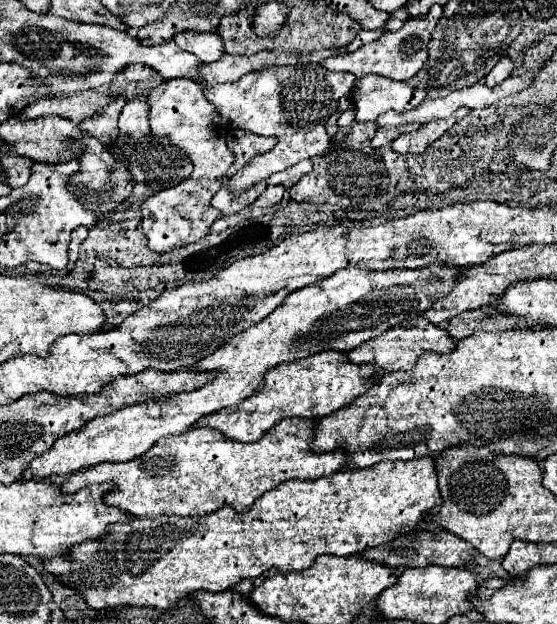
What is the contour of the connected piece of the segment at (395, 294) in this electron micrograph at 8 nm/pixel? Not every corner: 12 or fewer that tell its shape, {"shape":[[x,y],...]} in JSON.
{"shape":[[461,267],[341,269],[195,371],[97,417],[23,481],[143,455],[241,403],[279,363],[347,353],[453,289]]}

